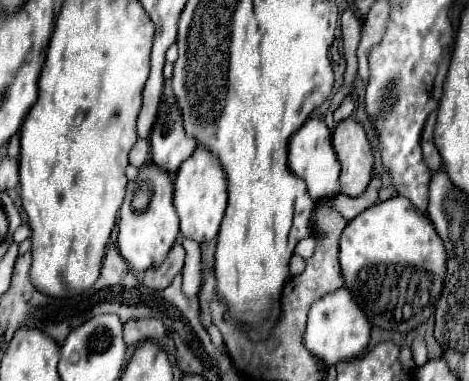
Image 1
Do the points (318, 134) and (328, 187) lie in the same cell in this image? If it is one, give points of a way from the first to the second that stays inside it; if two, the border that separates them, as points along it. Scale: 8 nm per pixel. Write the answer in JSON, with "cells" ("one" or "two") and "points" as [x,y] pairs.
{"cells":"one","points":[[307,143]]}

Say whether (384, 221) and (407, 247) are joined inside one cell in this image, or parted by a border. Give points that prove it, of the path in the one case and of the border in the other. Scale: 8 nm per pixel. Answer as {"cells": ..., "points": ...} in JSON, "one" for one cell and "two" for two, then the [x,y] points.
{"cells":"one","points":[[397,236]]}

